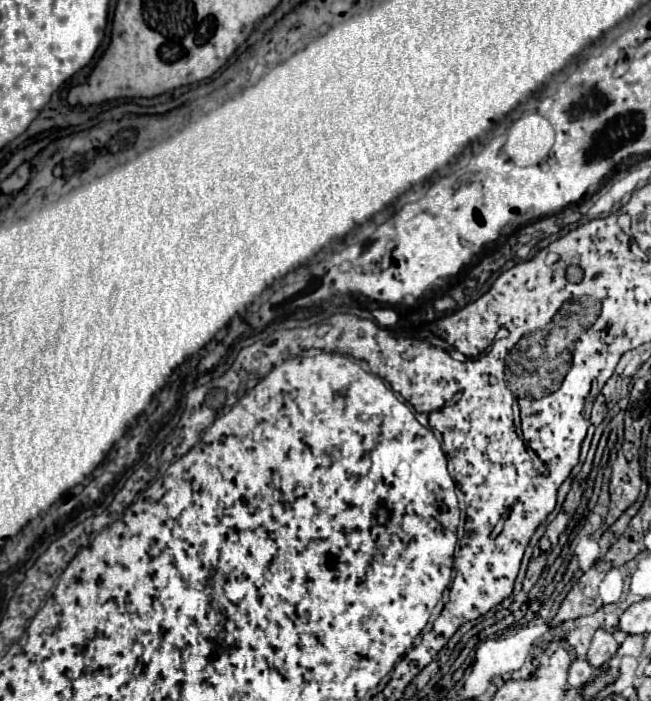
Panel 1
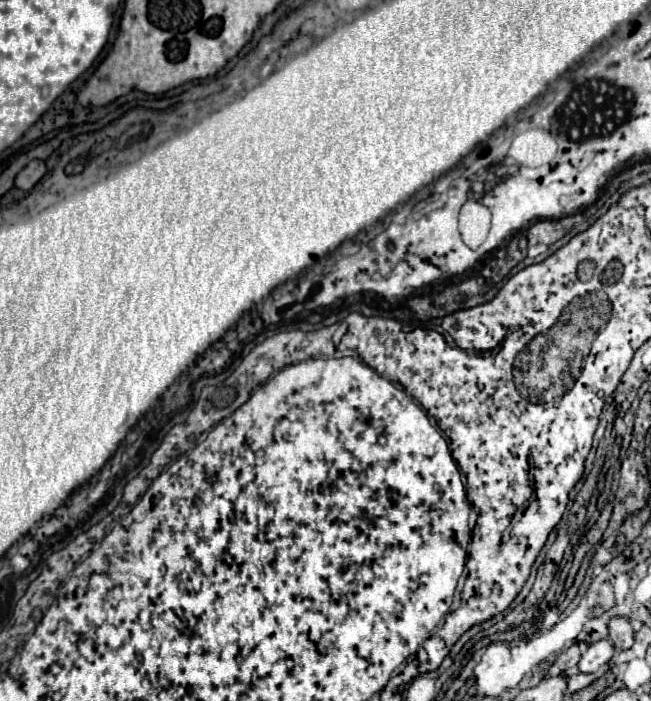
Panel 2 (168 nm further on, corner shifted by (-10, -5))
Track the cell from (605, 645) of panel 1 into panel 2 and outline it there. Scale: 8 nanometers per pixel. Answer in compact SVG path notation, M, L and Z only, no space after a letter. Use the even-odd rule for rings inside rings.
M614 617L608 625L608 641L614 645L616 651L626 651L634 643L634 631L628 619Z

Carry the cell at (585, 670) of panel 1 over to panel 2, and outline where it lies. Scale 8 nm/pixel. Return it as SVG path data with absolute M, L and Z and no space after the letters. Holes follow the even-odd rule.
M598 641L594 645L588 645L586 653L578 663L580 673L596 673L604 663L610 661L612 653L614 653L614 647L608 641Z

